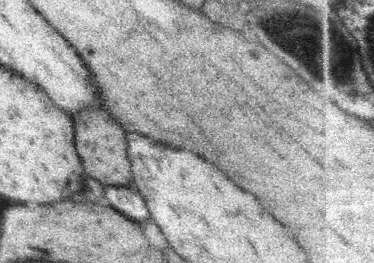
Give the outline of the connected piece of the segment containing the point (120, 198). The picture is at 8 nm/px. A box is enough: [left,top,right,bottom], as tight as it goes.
[105,185,151,227]

